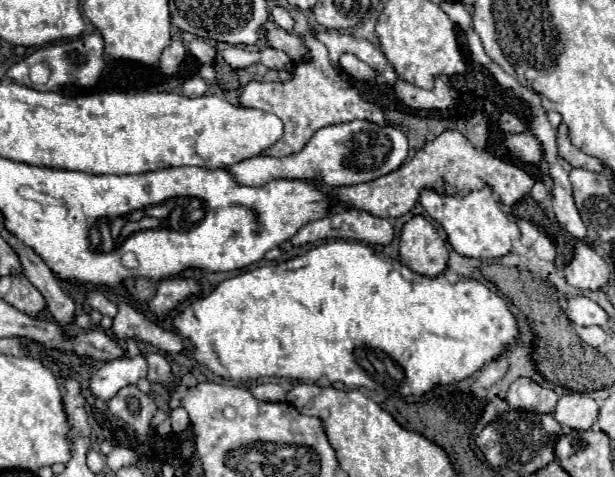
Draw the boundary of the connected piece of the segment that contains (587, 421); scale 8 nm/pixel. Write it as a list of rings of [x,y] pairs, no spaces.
[[[568,393],[560,397],[554,417],[564,429],[586,431],[598,417],[598,403],[588,393]]]

